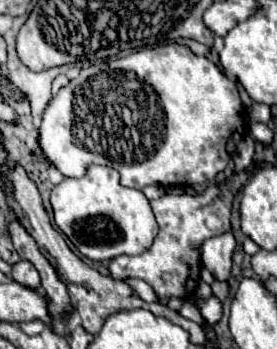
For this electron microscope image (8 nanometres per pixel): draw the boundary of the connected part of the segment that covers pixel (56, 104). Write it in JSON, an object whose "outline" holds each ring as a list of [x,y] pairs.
{"outline":[[[171,43],[81,69],[79,77],[61,87],[43,113],[39,147],[65,177],[83,177],[89,165],[107,165],[119,171],[121,185],[133,189],[147,185],[201,185],[213,181],[225,169],[237,143],[245,137],[247,117],[241,107],[235,83],[215,63],[195,55],[187,45]]]}

